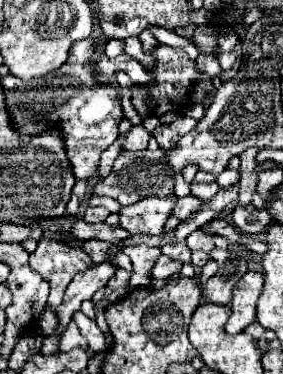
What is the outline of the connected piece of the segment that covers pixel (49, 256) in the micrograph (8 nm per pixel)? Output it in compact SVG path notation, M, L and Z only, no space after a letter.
M43 239L37 247L35 253L31 253L29 259L31 267L49 281L51 285L51 298L48 298L47 304L56 312L57 305L61 305L63 293L67 285L71 283L73 275L93 267L91 257L79 249L79 247L63 247L55 241Z

